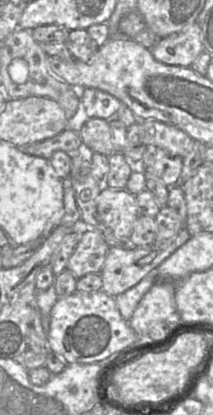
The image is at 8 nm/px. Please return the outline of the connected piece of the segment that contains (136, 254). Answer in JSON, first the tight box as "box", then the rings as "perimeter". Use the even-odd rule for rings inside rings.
{"box":[100,227,191,297],"perimeter":[[[184,227],[174,237],[166,241],[154,242],[149,246],[134,247],[126,245],[123,247],[110,248],[100,271],[103,282],[101,291],[112,297],[126,292],[137,285],[151,271],[159,267],[163,261],[170,257],[191,237],[190,233]]]}

